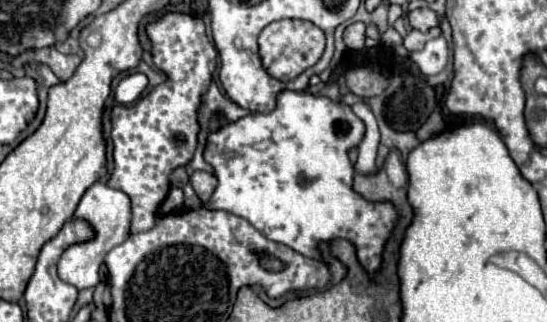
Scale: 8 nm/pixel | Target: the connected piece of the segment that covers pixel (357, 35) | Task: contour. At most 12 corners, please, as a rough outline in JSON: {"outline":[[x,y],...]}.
{"outline":[[365,24],[348,26],[343,34],[351,50],[365,48]]}

